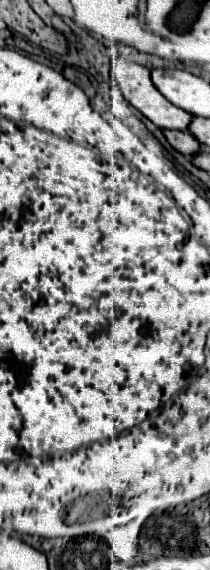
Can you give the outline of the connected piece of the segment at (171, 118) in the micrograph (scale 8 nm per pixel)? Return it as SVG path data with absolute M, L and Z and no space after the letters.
M115 58L111 62L111 74L121 88L123 98L155 126L171 130L187 130L185 124L189 124L191 114L185 114L181 108L165 100L165 96L153 86L149 68L137 62Z

